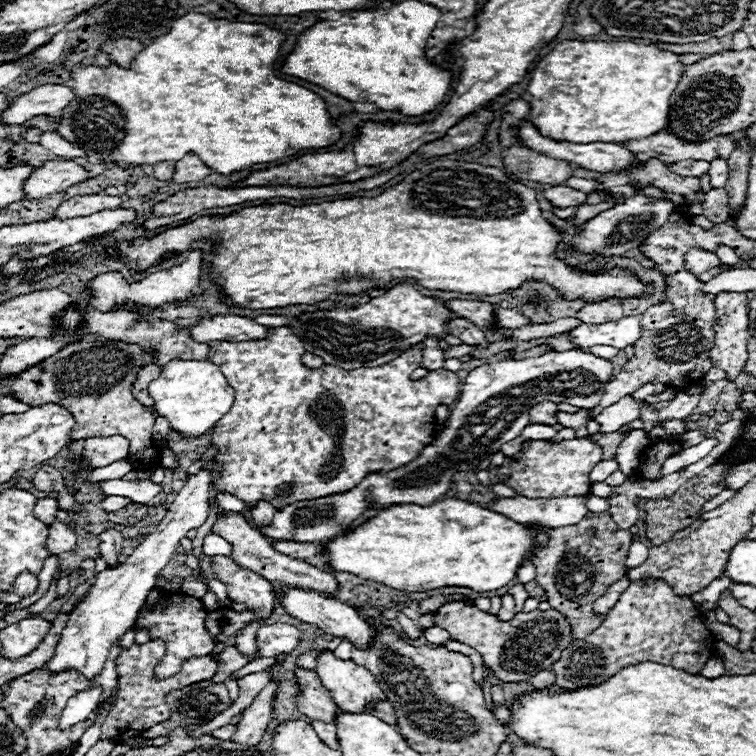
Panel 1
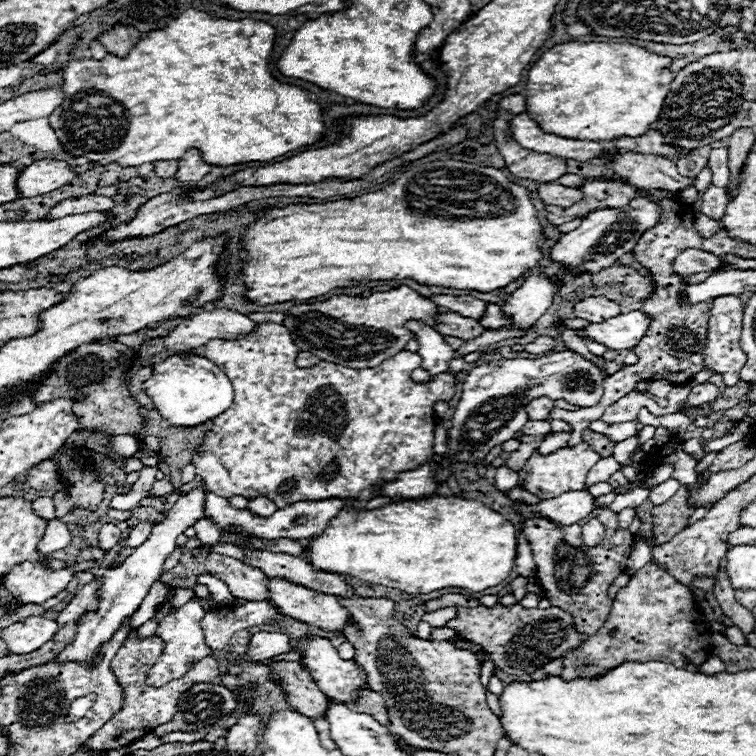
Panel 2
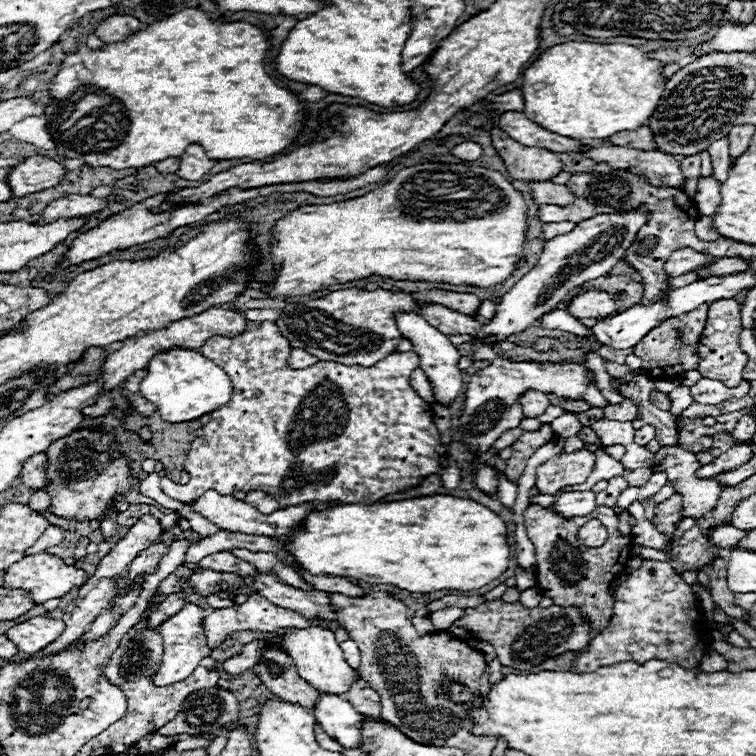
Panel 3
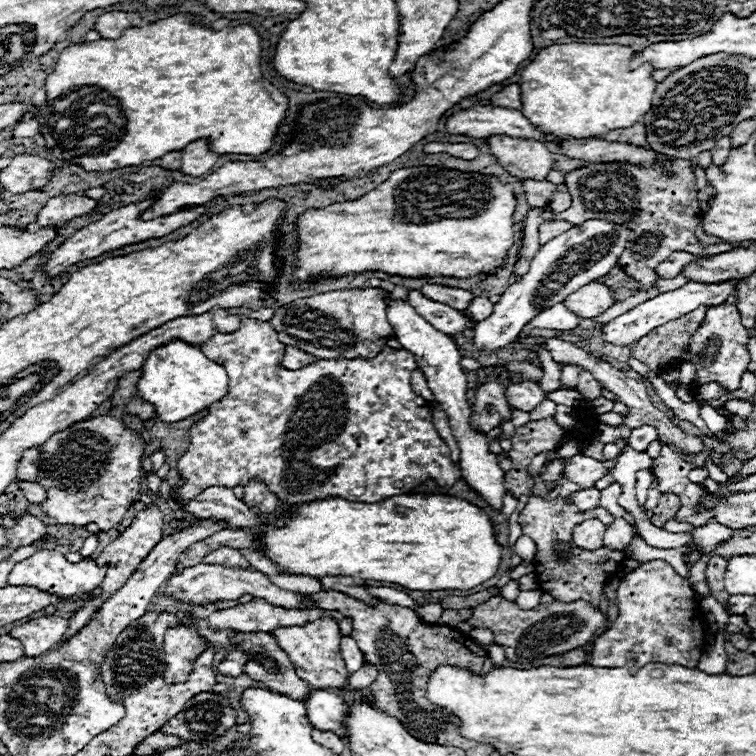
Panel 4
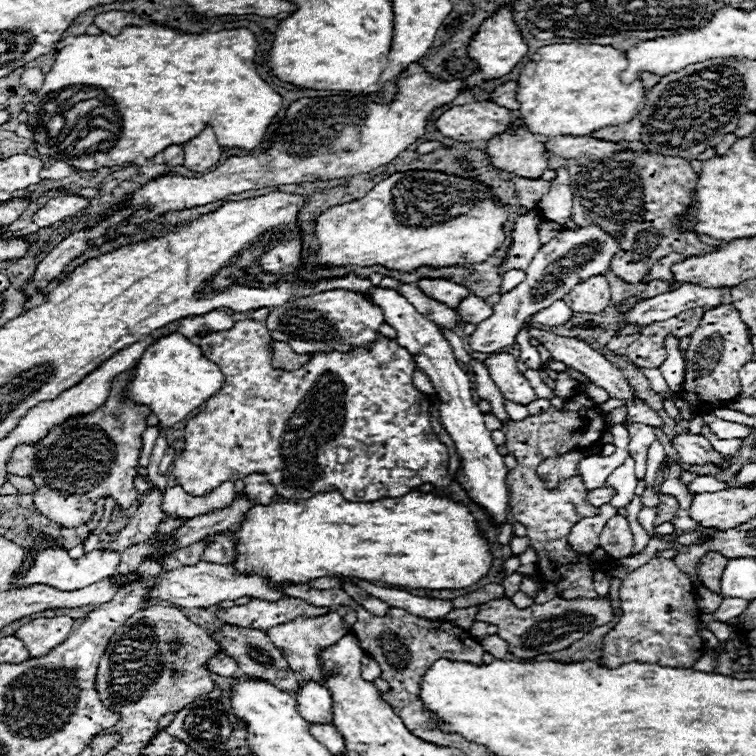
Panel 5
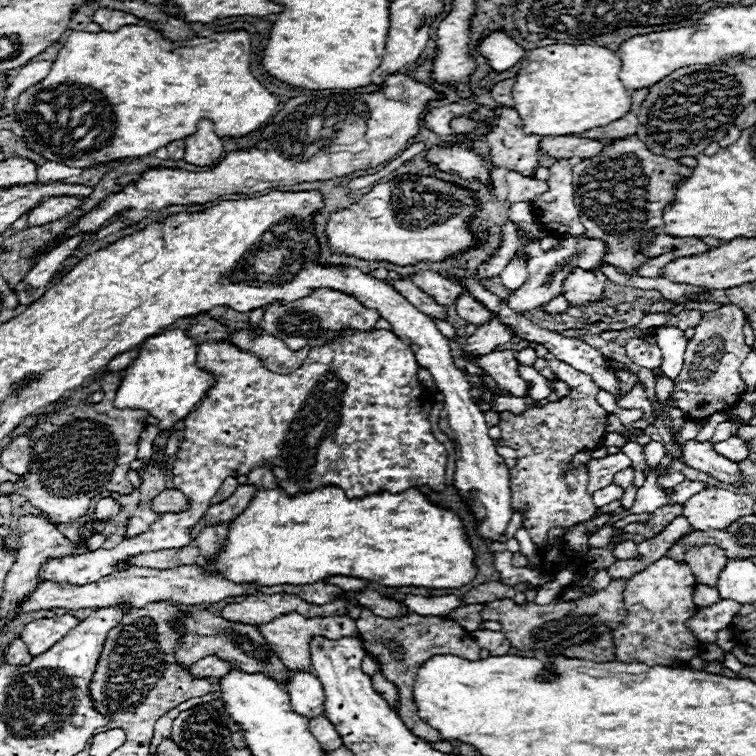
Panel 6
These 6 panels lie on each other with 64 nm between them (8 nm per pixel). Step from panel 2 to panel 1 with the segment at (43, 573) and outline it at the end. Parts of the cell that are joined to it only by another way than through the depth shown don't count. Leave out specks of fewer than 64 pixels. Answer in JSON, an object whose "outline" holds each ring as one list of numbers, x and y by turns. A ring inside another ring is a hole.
{"outline":[[20,574,20,578,16,578,16,586,14,592,20,596,28,596,38,588,38,580,32,574]]}

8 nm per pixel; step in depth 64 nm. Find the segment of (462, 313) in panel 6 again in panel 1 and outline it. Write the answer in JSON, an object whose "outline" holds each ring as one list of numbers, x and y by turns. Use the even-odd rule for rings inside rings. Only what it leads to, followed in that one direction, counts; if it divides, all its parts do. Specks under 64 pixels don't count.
{"outline":[[498,308,496,316,498,316,498,322,502,328,522,328,526,324,532,324,532,320,526,318,524,314,520,314,516,308,512,308,512,310]]}

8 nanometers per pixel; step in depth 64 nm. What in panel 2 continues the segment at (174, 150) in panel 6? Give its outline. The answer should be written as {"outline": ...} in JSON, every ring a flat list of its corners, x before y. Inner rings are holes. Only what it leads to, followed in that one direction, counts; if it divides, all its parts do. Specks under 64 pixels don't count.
{"outline":[[156,162,154,172,158,178,172,178,178,170,178,162]]}

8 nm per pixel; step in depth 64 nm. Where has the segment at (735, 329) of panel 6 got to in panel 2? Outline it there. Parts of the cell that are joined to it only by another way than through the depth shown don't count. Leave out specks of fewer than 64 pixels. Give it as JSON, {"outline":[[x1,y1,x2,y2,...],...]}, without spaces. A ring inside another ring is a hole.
{"outline":[[718,296,716,300,712,300,708,342,704,346,704,364,708,370,720,372,726,386,734,386,740,380,740,370,746,364,746,354,740,348,742,318,744,318,744,302,740,296]]}

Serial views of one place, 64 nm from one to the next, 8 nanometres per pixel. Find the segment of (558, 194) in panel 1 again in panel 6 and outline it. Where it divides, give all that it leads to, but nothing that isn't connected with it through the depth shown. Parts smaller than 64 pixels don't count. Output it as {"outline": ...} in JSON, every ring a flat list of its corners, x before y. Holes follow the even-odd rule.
{"outline":[[508,172,506,174,506,184,508,184,508,200,510,202,532,202,540,194,548,190,548,184,538,178,526,178,520,176,518,172]]}

